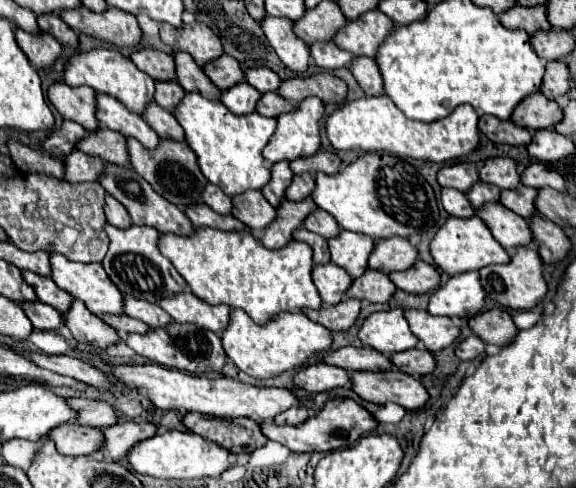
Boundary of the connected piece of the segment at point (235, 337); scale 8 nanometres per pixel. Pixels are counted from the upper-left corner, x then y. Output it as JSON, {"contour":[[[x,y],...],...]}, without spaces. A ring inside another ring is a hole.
{"contour":[[[233,309],[229,327],[221,335],[221,339],[223,339],[223,349],[227,351],[227,357],[241,371],[245,371],[255,379],[271,379],[285,371],[299,369],[305,361],[309,361],[309,357],[313,357],[315,353],[325,353],[333,343],[331,333],[325,327],[313,323],[301,311],[283,315],[281,319],[273,319],[273,323],[267,323],[265,327],[261,327],[253,323],[253,319],[245,311]]]}

